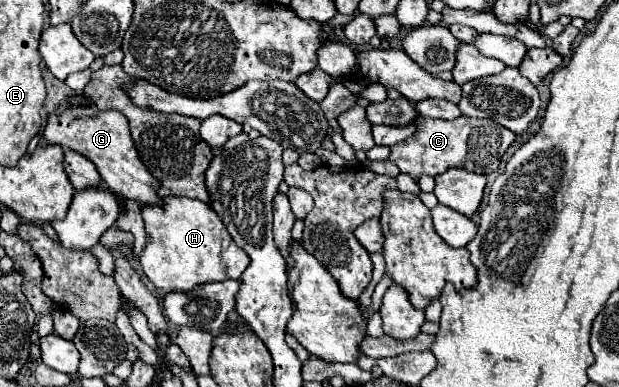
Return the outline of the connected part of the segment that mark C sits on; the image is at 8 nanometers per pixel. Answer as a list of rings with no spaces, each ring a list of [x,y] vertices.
[[[462,115],[458,119],[444,121],[420,117],[418,131],[406,141],[390,147],[390,161],[400,169],[400,173],[410,175],[412,179],[420,179],[422,175],[436,177],[438,173],[444,173],[450,167],[490,175],[498,169],[500,157],[506,153],[514,139],[516,135],[512,131],[490,119],[470,119]]]

